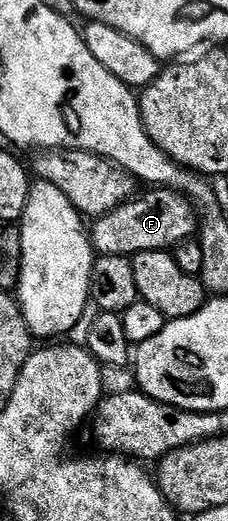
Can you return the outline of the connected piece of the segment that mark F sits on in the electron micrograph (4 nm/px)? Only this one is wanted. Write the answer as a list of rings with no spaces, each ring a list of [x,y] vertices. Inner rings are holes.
[[[152,189],[149,195],[133,198],[114,209],[108,215],[101,215],[91,224],[90,238],[92,246],[100,255],[123,255],[131,257],[140,251],[168,251],[184,239],[193,238],[198,231],[198,215],[193,204],[183,194],[171,189]]]

